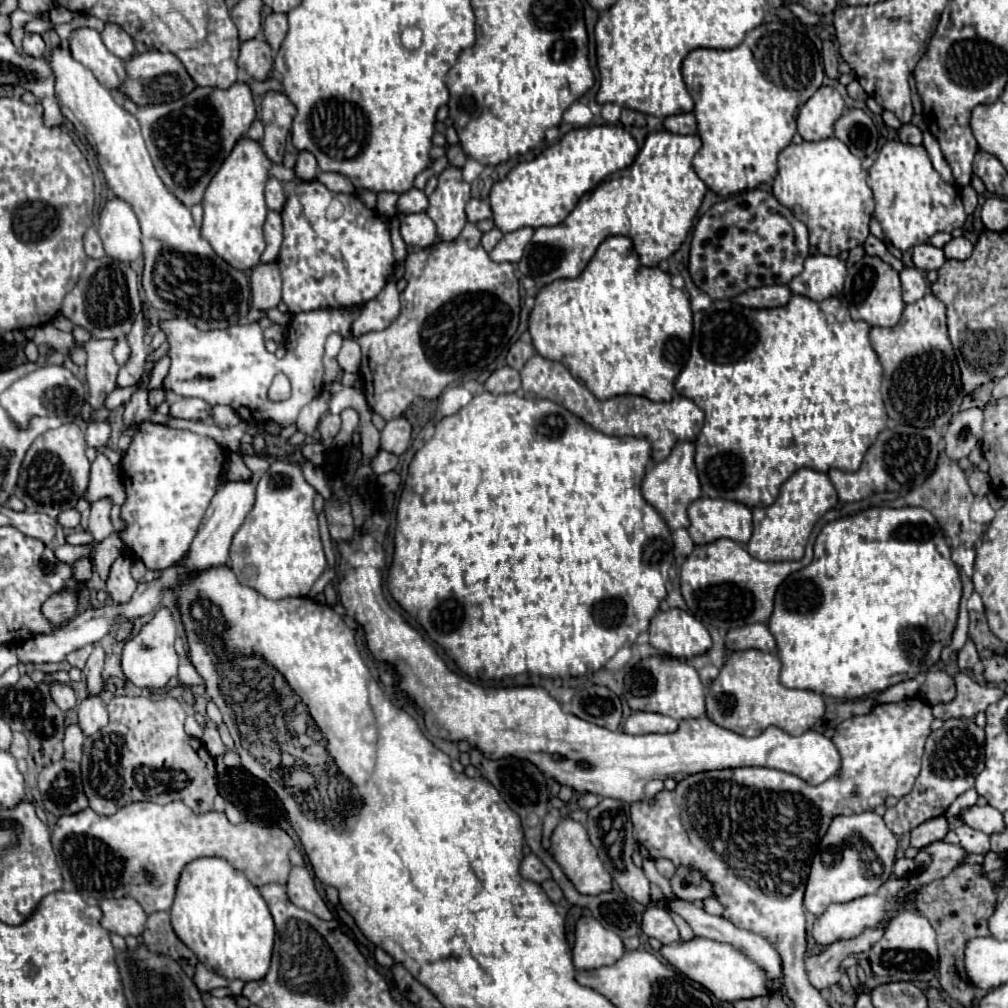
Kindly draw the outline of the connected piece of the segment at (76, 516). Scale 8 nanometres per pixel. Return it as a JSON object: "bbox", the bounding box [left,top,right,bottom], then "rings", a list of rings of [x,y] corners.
{"bbox":[58,509,80,529],"rings":[[[68,509],[68,511],[64,511],[64,513],[58,515],[58,521],[60,521],[64,527],[74,529],[74,527],[80,525],[80,513],[78,513],[76,509]]]}

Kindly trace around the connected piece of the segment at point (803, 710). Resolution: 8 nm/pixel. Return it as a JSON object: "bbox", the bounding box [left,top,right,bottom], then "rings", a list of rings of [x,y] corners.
{"bbox":[706,649,824,737],"rings":[[[758,649],[734,651],[706,693],[706,715],[720,727],[744,737],[756,737],[770,725],[776,725],[790,735],[806,733],[824,715],[824,699],[816,691],[798,691],[784,687],[780,683],[780,667],[780,659],[774,653],[764,653]]]}

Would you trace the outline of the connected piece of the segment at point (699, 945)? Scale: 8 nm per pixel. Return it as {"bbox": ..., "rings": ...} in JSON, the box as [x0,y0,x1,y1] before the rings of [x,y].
{"bbox":[660,937,770,1001],"rings":[[[696,937],[688,943],[678,943],[678,945],[664,945],[660,949],[662,957],[680,969],[684,975],[694,979],[696,983],[704,985],[710,993],[714,993],[716,999],[720,1001],[740,1001],[740,999],[750,999],[750,997],[768,997],[770,995],[770,977],[768,973],[750,961],[740,949],[734,949],[734,945],[726,945],[720,941],[710,941],[704,937]]]}

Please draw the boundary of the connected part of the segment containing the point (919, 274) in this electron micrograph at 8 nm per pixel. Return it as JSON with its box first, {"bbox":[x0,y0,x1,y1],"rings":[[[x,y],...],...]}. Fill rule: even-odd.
{"bbox":[900,267,928,303],"rings":[[[906,267],[900,273],[900,281],[902,281],[902,297],[904,303],[916,303],[926,295],[928,283],[924,277],[924,271],[916,269],[916,267]]]}

